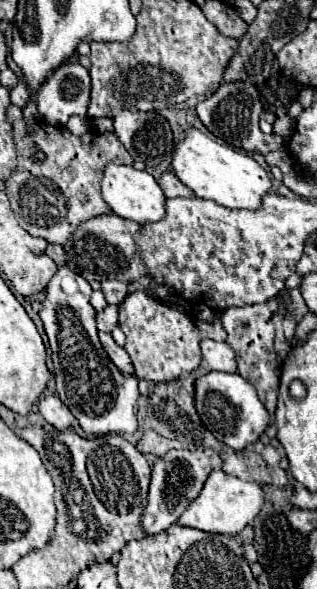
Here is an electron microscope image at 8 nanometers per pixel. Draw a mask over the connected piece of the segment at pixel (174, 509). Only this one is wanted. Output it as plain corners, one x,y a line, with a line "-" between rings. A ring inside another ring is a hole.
170,450
152,468
148,504
140,516
140,528
144,534
154,536
172,526
186,506
200,494
206,478
212,470
222,468
222,458
216,450

